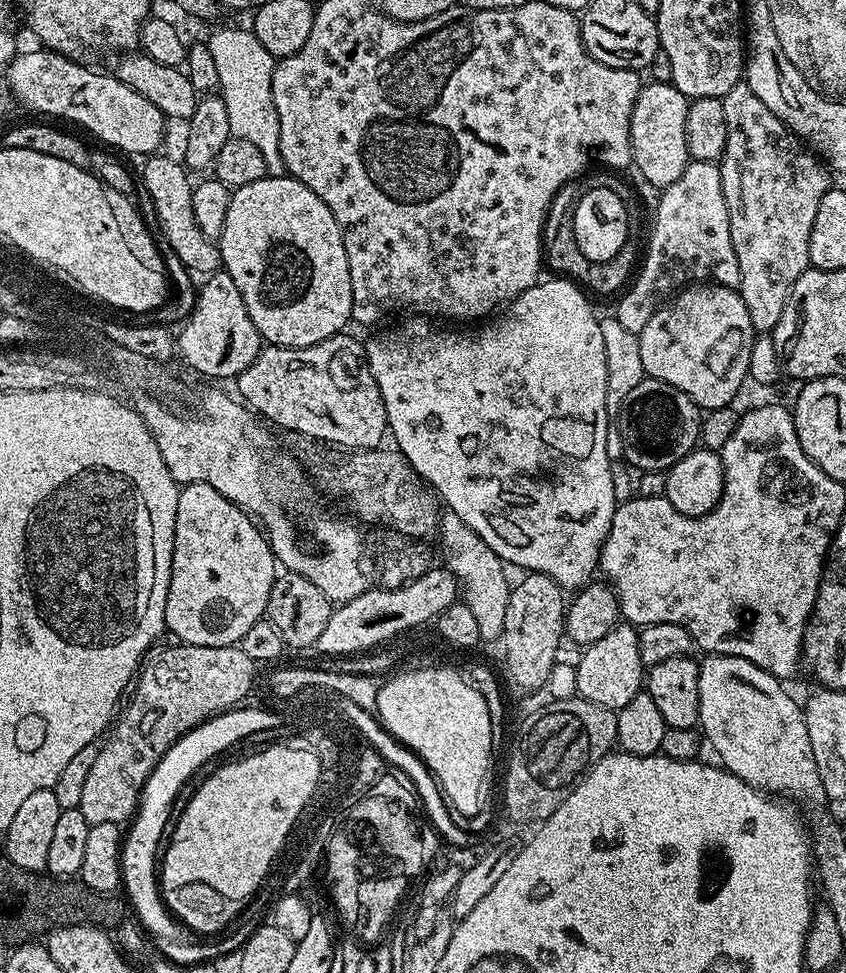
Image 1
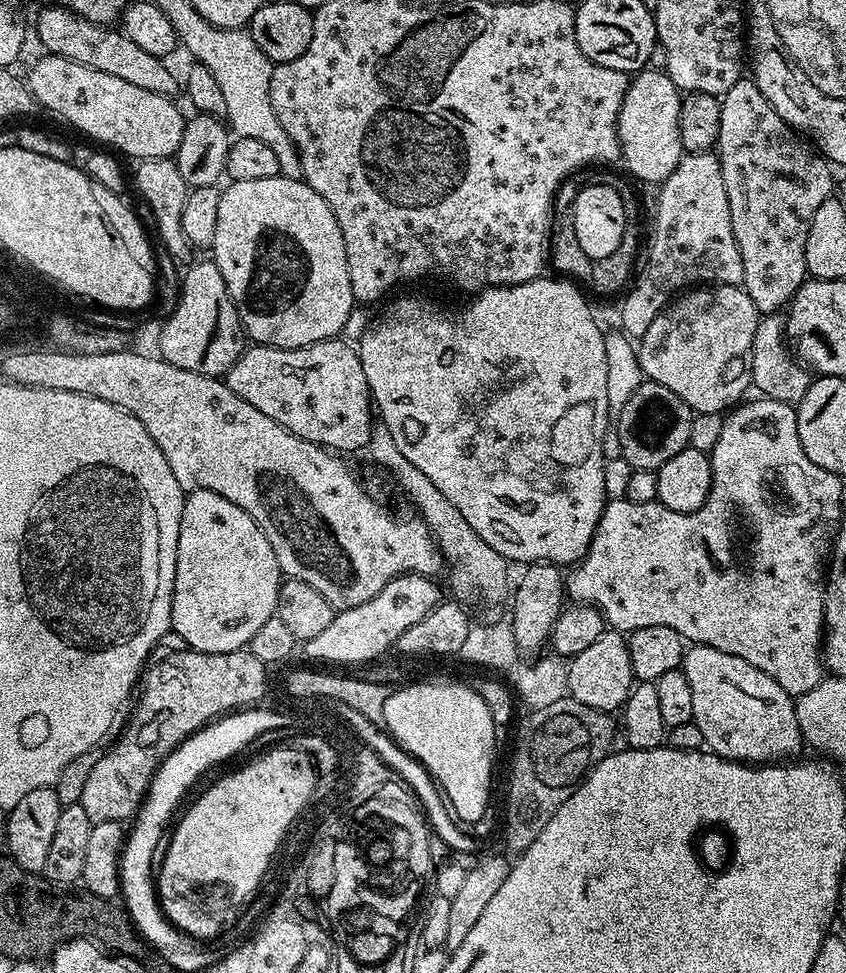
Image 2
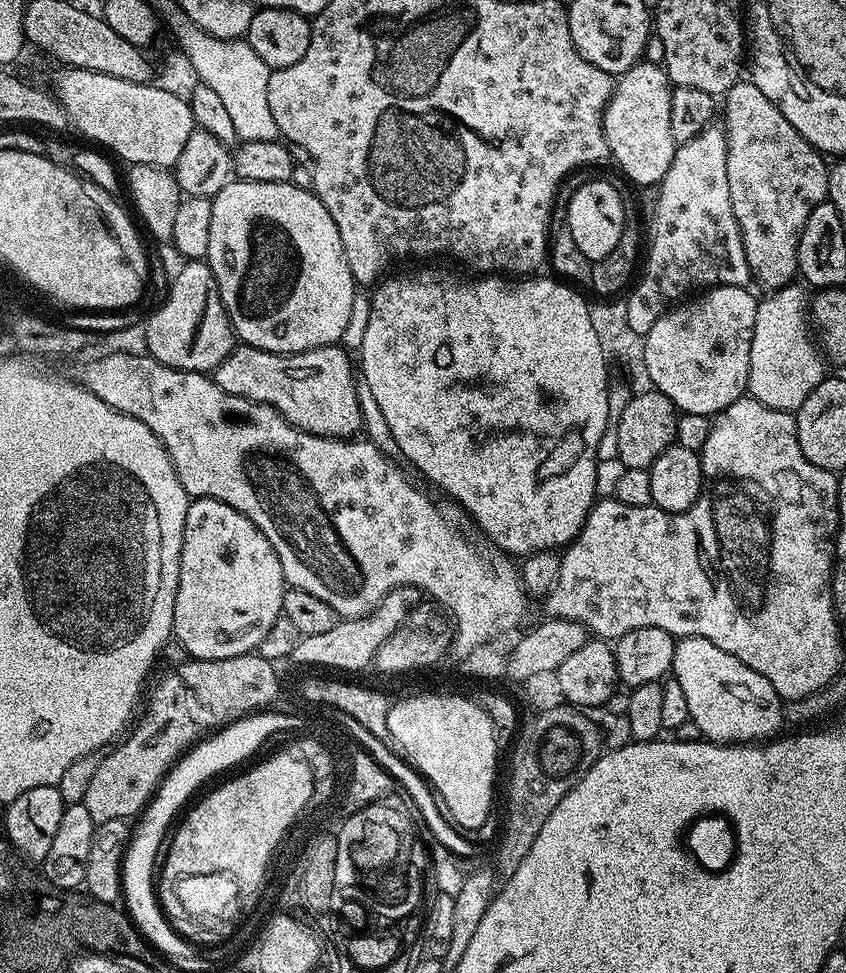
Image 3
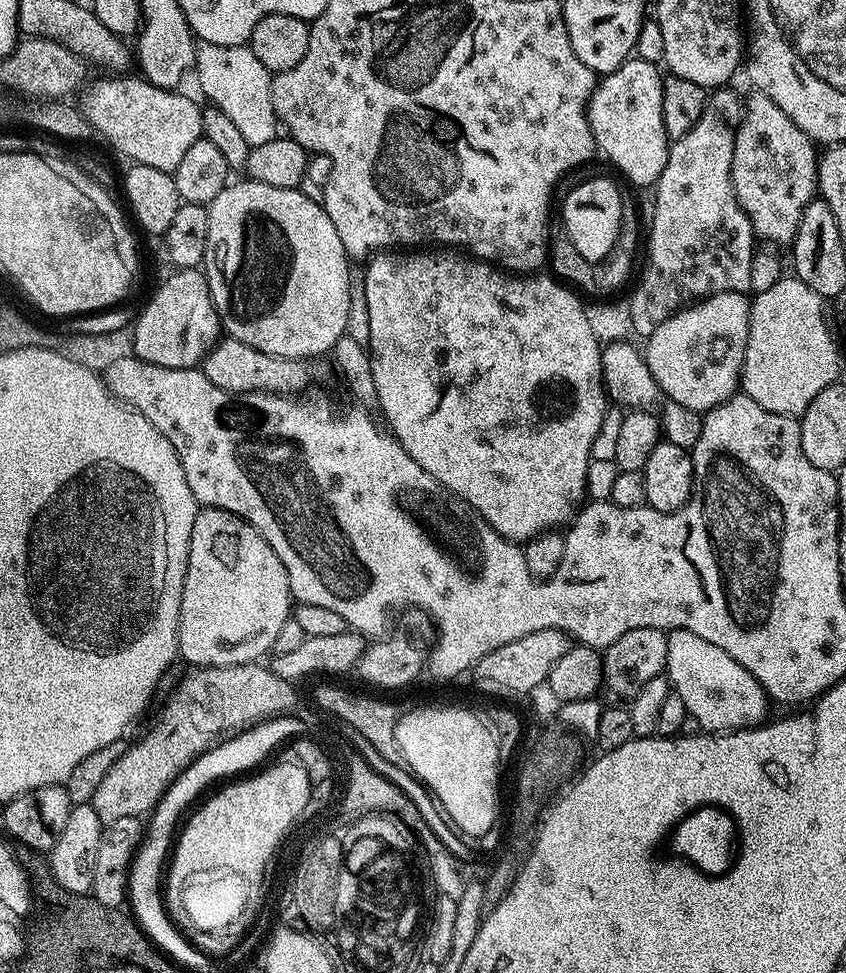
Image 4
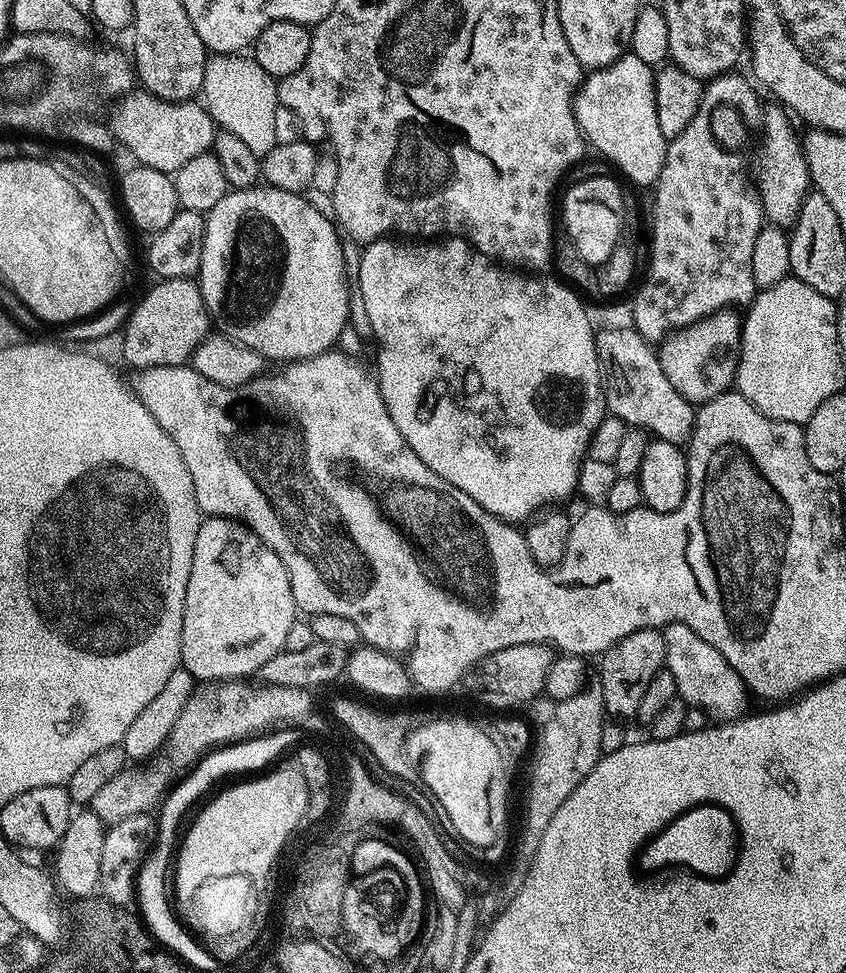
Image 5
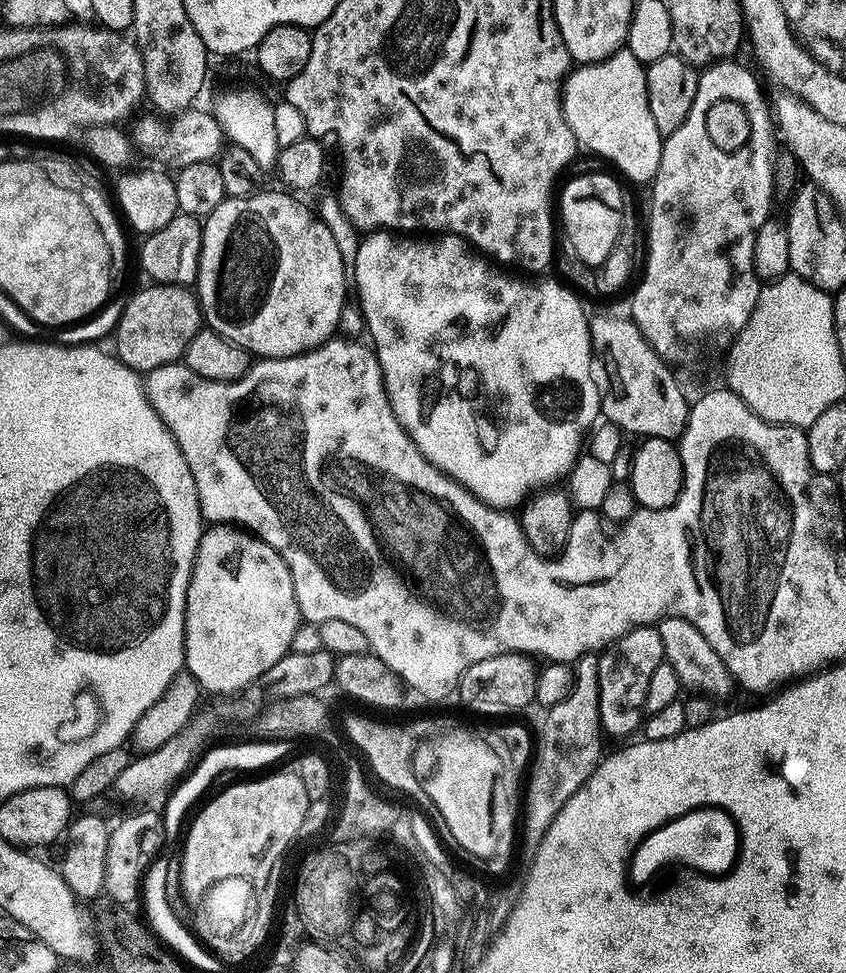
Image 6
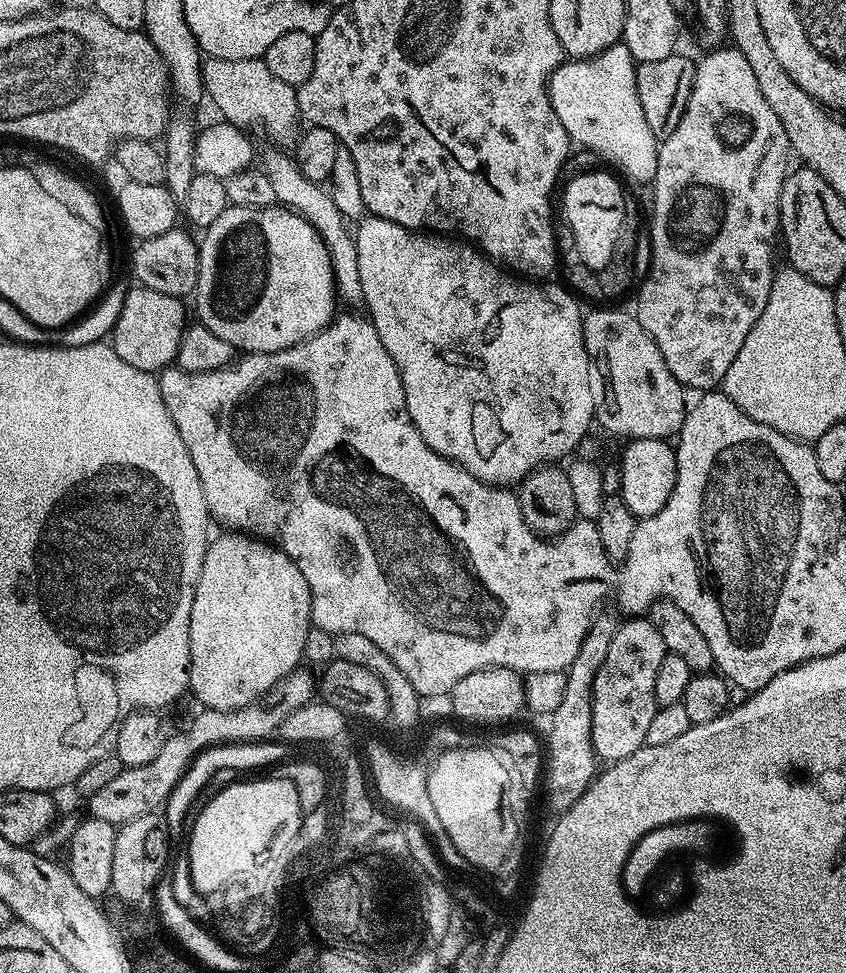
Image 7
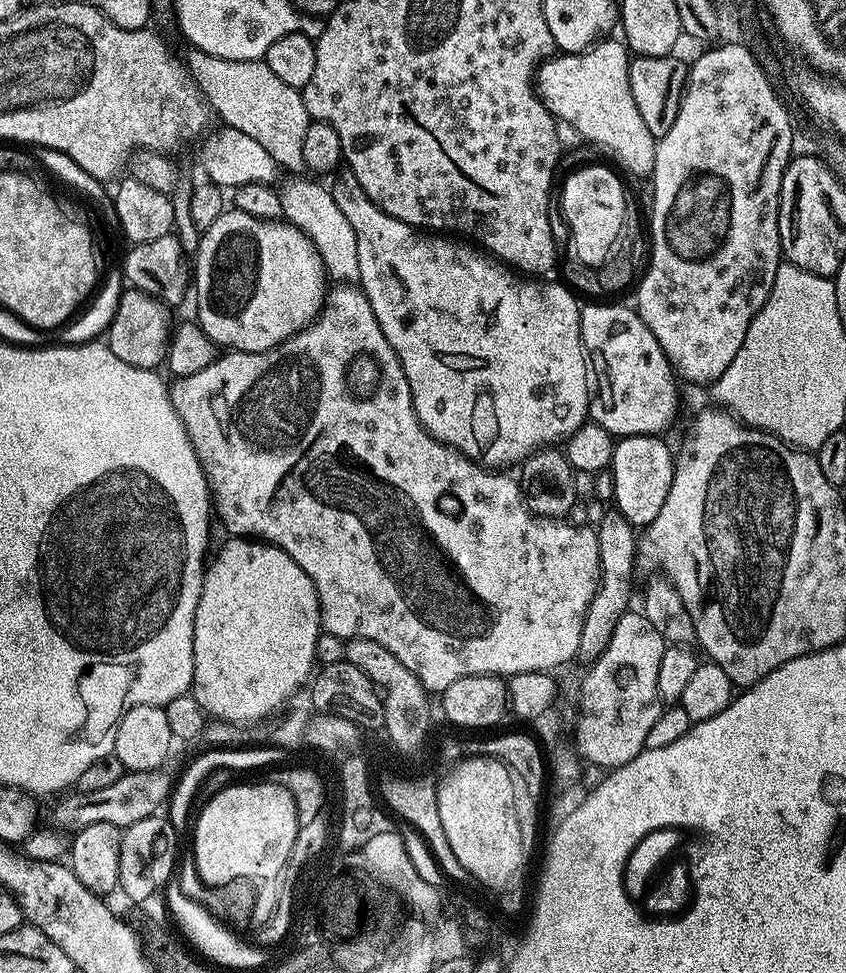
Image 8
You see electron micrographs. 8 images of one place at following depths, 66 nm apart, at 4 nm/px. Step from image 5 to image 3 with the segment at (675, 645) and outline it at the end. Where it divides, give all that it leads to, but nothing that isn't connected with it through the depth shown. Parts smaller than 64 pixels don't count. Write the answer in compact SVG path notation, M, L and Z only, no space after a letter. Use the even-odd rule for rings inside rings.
M681 636L677 639L674 650L674 662L671 675L682 686L686 693L686 703L690 709L689 720L698 724L703 739L714 744L750 744L753 742L767 742L781 731L780 727L786 720L786 704L780 699L779 694L770 686L758 670L750 670L746 662L738 662L734 654L726 654L714 642L701 636Z

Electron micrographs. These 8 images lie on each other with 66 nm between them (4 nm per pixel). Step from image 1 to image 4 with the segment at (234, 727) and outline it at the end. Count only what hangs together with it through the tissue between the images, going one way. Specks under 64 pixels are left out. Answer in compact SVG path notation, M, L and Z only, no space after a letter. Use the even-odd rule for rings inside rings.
M283 715L276 722L264 720L254 725L253 728L247 728L245 732L238 732L235 736L229 736L227 740L221 740L215 748L209 748L208 751L203 752L185 772L176 777L175 782L169 786L167 792L147 817L144 841L140 843L140 849L136 851L136 857L132 859L132 869L128 875L128 895L133 908L131 911L140 927L143 928L145 936L153 945L160 940L164 940L164 944L166 940L172 940L170 936L177 927L172 917L168 915L165 901L162 899L162 877L165 875L166 861L173 851L174 837L178 832L176 819L180 815L181 817L185 815L184 807L207 784L212 784L215 780L225 779L224 781L227 781L229 778L251 773L257 766L263 765L270 754L272 744L276 744L281 736L287 736L291 740L294 736L287 715ZM255 764L260 765L255 766ZM227 776L232 777L227 778Z

